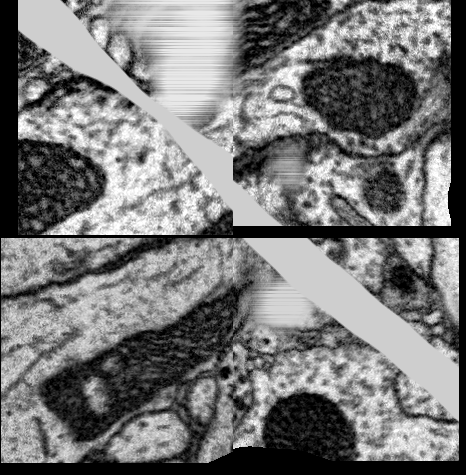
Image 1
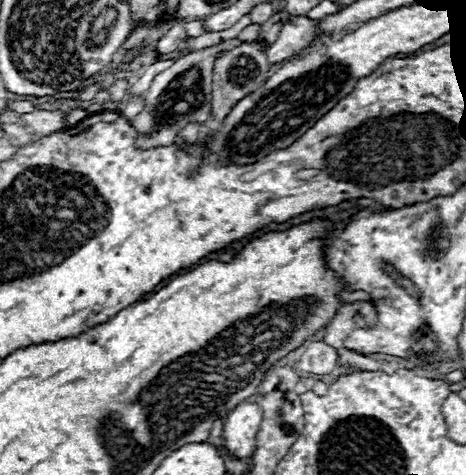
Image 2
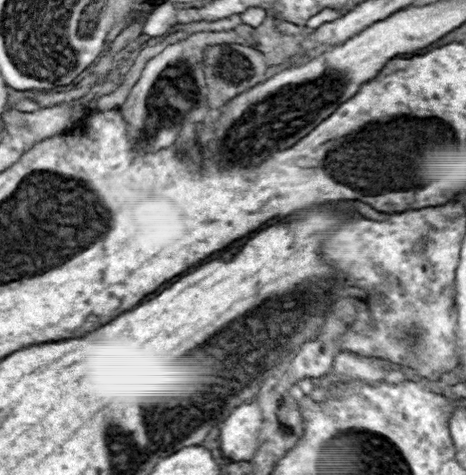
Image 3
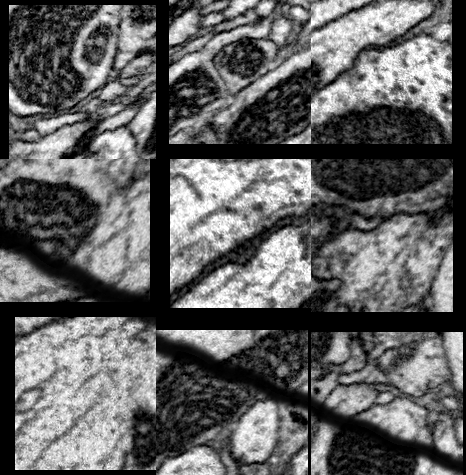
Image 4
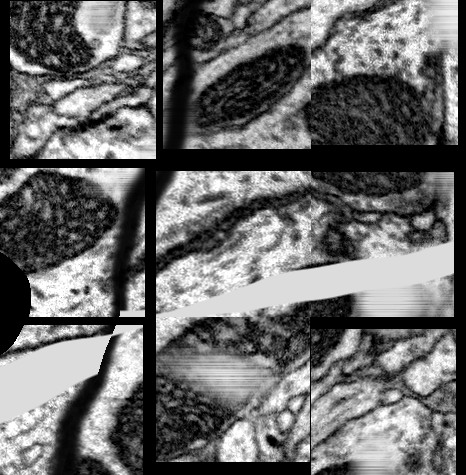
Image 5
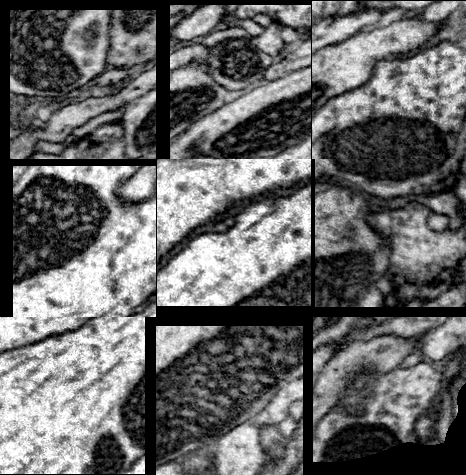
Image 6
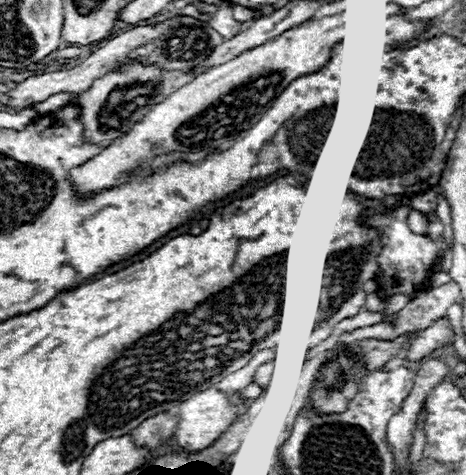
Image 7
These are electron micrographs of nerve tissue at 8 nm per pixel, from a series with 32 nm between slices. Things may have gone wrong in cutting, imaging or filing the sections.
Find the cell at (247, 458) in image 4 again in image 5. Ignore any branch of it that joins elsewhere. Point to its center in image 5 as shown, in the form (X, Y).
(237, 456)

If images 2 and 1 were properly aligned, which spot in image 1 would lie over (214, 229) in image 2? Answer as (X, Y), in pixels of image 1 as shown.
(206, 201)

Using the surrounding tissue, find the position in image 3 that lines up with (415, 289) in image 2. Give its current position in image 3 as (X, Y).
(402, 286)

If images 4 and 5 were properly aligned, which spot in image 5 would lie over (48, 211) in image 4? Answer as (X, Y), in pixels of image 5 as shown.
(75, 200)

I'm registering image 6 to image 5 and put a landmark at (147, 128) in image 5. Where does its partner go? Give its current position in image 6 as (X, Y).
(120, 141)

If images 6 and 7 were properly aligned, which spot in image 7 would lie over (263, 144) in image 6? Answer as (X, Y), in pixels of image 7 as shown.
(220, 130)

